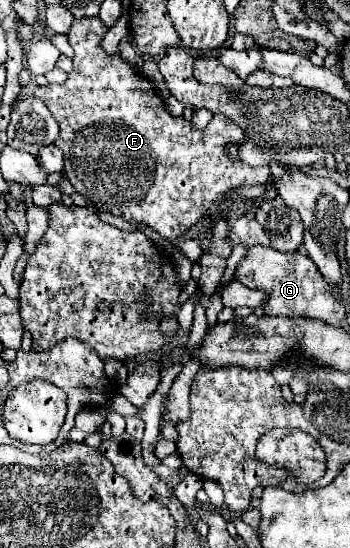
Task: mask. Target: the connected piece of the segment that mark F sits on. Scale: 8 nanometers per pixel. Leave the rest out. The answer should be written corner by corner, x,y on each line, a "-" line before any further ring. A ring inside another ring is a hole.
97,16
75,20
67,34
69,44
75,50
69,78
61,86
37,86
33,92
45,102
59,124
61,132
55,146
59,146
65,156
63,174
89,204
129,222
145,222
161,236
173,240
197,224
223,192
239,186
265,184
269,180
269,168
251,168
225,156
225,144
229,144
229,140
239,142
245,138
237,124
223,114
215,114
205,130
195,130
189,120
171,116
163,98
157,96
153,84
145,76
131,68
119,52
107,54
103,50
101,40
105,32
107,26

